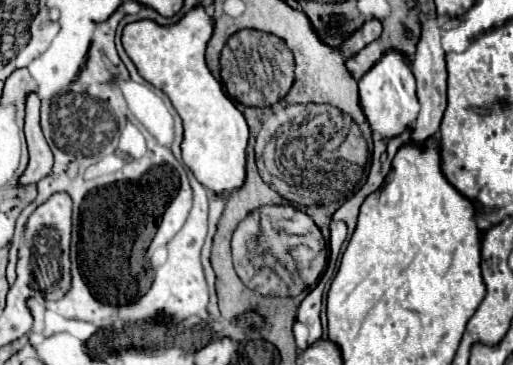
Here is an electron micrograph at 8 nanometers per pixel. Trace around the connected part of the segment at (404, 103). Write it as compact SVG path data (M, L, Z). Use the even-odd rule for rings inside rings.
M399 50L383 52L383 56L359 80L359 98L371 130L381 134L385 140L411 126L419 114L419 100L415 92L415 76L411 66L405 62L405 54Z

